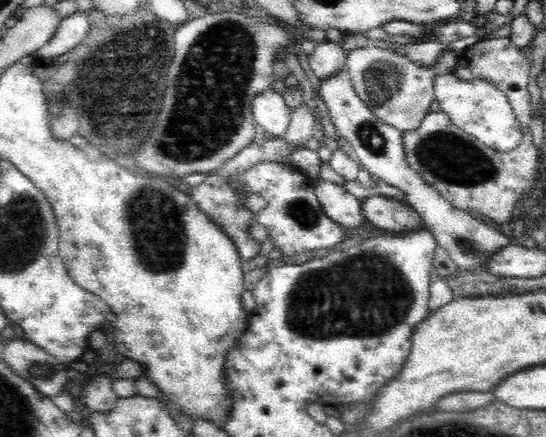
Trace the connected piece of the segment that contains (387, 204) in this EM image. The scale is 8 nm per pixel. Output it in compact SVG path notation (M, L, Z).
M373 194L361 204L363 216L382 230L413 231L422 223L421 216L405 201Z

